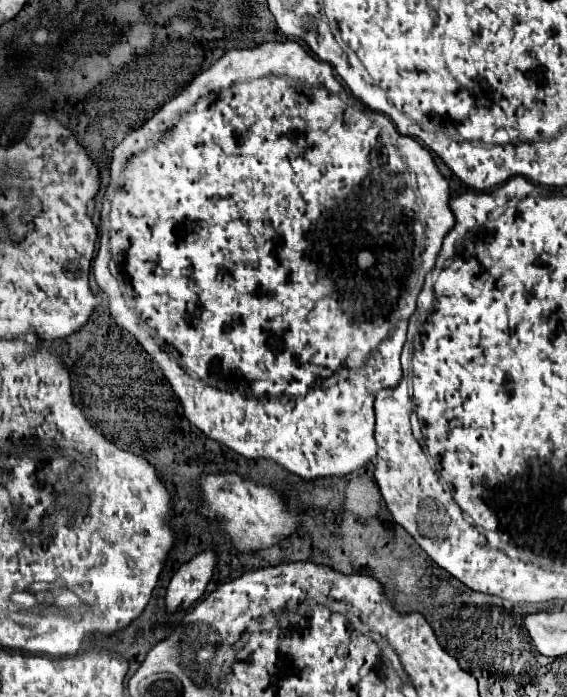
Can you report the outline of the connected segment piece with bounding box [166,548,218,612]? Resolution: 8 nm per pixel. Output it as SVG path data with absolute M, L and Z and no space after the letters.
M206 548L174 572L166 592L168 612L186 610L206 592L206 586L216 568L216 558L216 548Z

